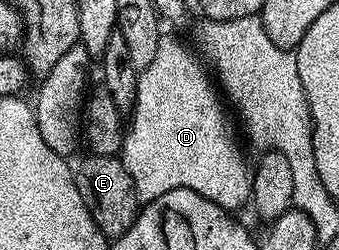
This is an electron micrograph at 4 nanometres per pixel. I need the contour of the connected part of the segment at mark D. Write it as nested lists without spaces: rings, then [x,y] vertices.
[[[167,39],[160,40],[159,46],[157,47],[157,55],[153,55],[153,59],[148,65],[139,73],[139,82],[135,88],[135,103],[133,108],[130,110],[131,123],[126,126],[123,134],[123,147],[121,150],[121,160],[123,166],[129,171],[131,176],[131,182],[135,188],[136,194],[144,202],[149,202],[154,197],[160,197],[165,191],[170,189],[195,189],[201,195],[205,195],[205,199],[209,199],[213,203],[217,203],[220,207],[225,210],[230,210],[231,206],[231,169],[239,169],[243,165],[243,161],[239,158],[237,150],[231,146],[229,138],[223,134],[223,129],[219,126],[219,121],[215,118],[215,113],[211,110],[211,97],[207,94],[207,81],[202,77],[201,74],[195,70],[195,61],[187,54],[187,49],[179,41],[167,41]]]

